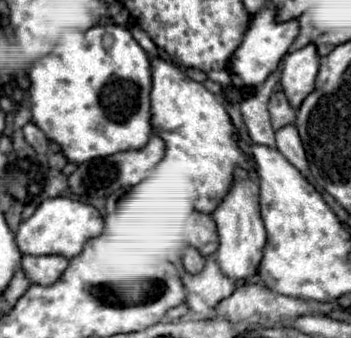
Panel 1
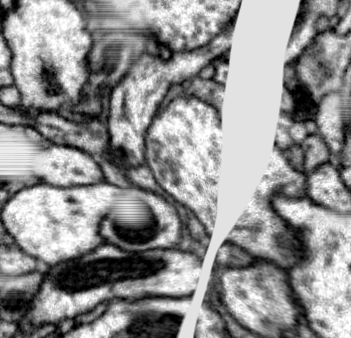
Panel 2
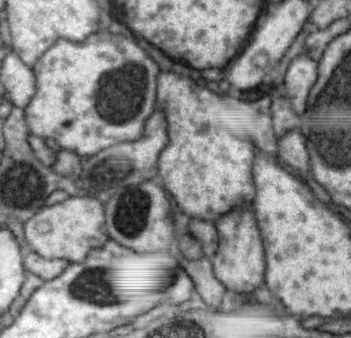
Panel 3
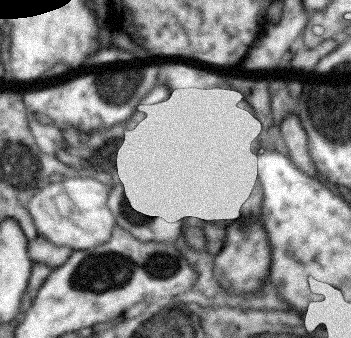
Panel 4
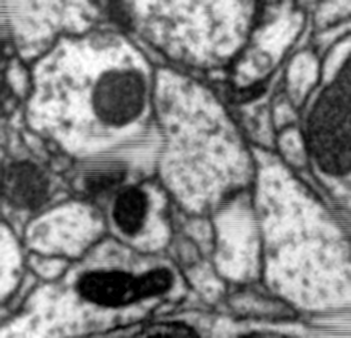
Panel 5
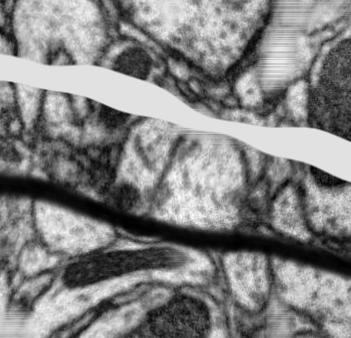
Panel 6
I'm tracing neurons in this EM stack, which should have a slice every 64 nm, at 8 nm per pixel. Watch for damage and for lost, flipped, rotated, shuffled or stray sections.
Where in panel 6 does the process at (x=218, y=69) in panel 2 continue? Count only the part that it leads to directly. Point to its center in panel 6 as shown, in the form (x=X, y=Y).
(x=247, y=86)

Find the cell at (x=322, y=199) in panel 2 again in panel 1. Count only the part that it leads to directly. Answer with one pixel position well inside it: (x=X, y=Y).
(x=288, y=142)

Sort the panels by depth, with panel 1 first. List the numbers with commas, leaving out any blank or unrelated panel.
1, 5, 3, 4, 6, 2

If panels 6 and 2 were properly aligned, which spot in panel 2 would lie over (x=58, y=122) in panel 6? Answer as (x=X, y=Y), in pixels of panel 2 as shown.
(x=51, y=92)

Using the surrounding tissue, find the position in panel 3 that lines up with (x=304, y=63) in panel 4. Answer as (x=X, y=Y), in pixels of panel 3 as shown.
(x=312, y=44)

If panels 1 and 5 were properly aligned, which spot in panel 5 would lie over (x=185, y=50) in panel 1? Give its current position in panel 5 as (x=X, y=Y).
(x=187, y=50)

